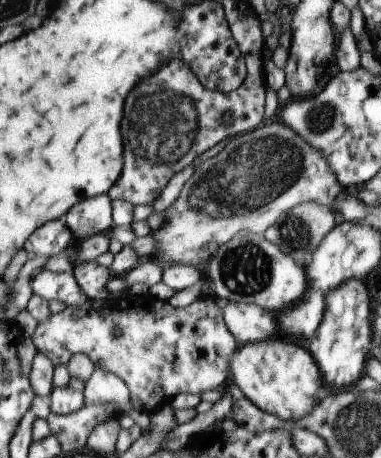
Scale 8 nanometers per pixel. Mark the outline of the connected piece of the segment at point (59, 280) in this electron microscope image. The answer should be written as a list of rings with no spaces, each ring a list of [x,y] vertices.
[[[40,269],[32,277],[31,288],[33,294],[41,297],[45,302],[61,301],[65,306],[78,307],[88,301],[81,291],[74,273],[53,273]]]

